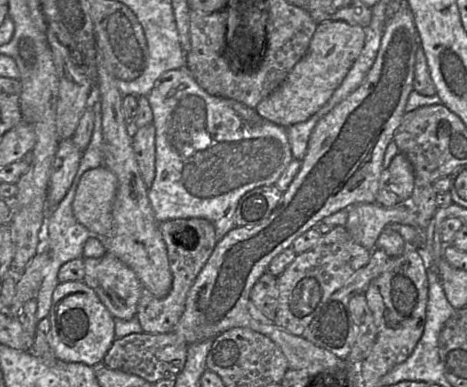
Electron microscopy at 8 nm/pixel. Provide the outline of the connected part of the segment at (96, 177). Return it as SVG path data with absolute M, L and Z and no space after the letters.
M104 165L89 169L81 176L72 203L73 215L76 220L85 226L92 235L105 237L112 228L112 207L118 188L118 179Z

